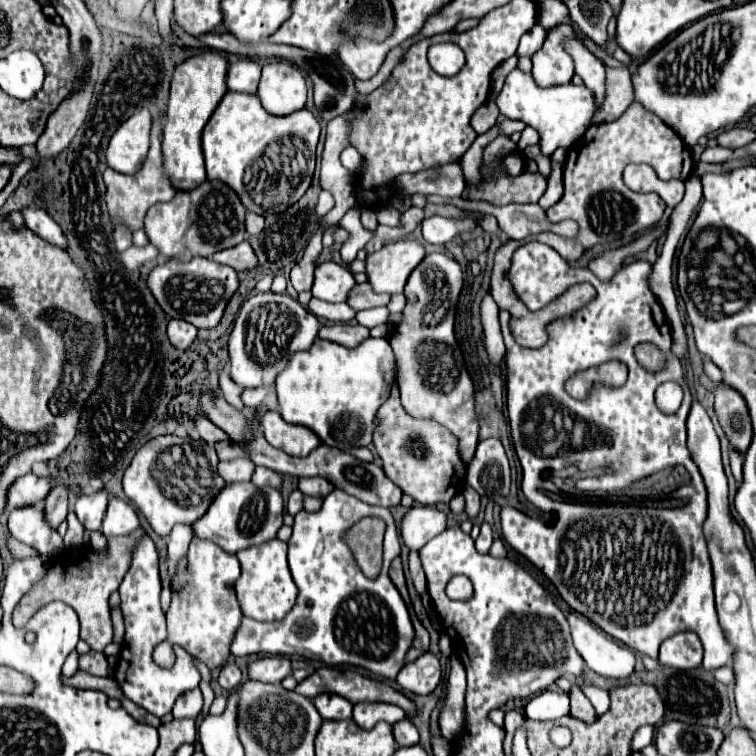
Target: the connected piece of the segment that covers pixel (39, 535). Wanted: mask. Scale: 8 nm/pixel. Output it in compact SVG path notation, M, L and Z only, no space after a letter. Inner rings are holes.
M40 505L12 509L8 515L8 529L16 539L38 549L42 555L54 557L62 553L62 537L54 527L50 527L50 523L46 521L44 507Z

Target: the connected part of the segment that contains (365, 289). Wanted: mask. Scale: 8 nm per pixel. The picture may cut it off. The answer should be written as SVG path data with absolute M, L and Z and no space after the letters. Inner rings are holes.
M368 283L354 285L354 289L348 293L348 299L346 299L346 303L354 311L382 307L382 305L388 305L388 301L390 301L390 295L386 295L386 293L374 293Z

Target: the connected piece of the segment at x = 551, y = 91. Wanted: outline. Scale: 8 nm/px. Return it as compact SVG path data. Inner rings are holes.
M514 69L508 73L501 92L497 95L496 105L502 115L508 119L520 119L534 127L540 133L540 151L542 155L550 157L558 147L570 147L578 141L584 131L590 127L590 119L594 115L596 99L594 93L586 85L560 85L560 87L538 87L530 73L522 73Z

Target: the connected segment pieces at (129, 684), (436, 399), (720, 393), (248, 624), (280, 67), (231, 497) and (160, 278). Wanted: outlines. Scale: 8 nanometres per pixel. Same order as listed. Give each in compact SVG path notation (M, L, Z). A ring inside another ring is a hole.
M144 537L132 559L132 567L124 575L120 583L120 609L124 615L125 639L120 649L120 663L116 669L116 681L120 683L124 695L134 701L136 705L150 709L152 715L164 717L172 711L172 705L182 691L194 689L200 683L200 671L194 665L194 657L182 649L176 647L176 663L172 669L162 669L152 661L154 647L166 639L166 619L164 611L160 609L160 575L158 575L158 553L154 549L154 543L150 537Z
M428 253L420 261L418 269L414 269L408 277L408 283L404 287L406 307L402 311L402 321L392 329L388 341L390 341L390 347L392 347L396 363L398 363L396 383L400 387L402 407L412 417L434 419L440 425L444 425L446 429L450 429L454 435L458 435L460 455L466 463L470 463L470 457L474 457L474 449L478 443L478 421L476 421L476 413L474 413L474 385L464 367L462 351L454 337L454 313L456 313L454 309L456 309L456 301L458 301L462 283L464 283L464 277L462 277L462 269L456 259L448 257L446 253Z
M700 375L700 383L716 395L714 411L720 427L730 441L730 447L738 453L744 453L752 441L752 425L746 401L734 389L726 385L716 385L706 375Z
M334 489L324 499L324 505L318 513L300 511L296 515L294 531L288 541L288 565L292 571L292 579L298 587L298 599L296 599L294 609L282 621L274 621L274 623L260 623L250 617L242 617L242 623L230 645L232 655L244 657L244 655L256 655L256 653L270 653L270 655L294 655L296 653L302 657L320 659L326 665L352 665L352 667L362 667L386 679L396 679L398 671L404 667L404 657L408 649L412 647L412 639L414 639L414 627L412 627L408 609L398 589L388 577L388 567L392 559L398 555L400 555L400 537L398 537L398 529L390 511L384 507L366 505L358 501L356 497L344 493L342 489ZM366 515L380 517L386 523L384 565L382 565L382 573L376 579L364 577L364 573L354 561L352 551L342 539L342 533Z
M274 61L262 67L258 99L270 115L290 115L306 105L306 81L302 71L288 61Z
M252 481L226 483L222 493L214 499L210 509L192 525L196 537L210 539L228 553L238 553L252 545L260 545L276 537L282 527L284 499L274 487L256 487Z
M194 257L194 261L188 263L178 261L160 263L148 275L148 287L168 317L172 319L182 317L184 321L192 323L198 329L212 329L220 323L230 297L238 289L238 275L234 269L218 265L212 259Z

